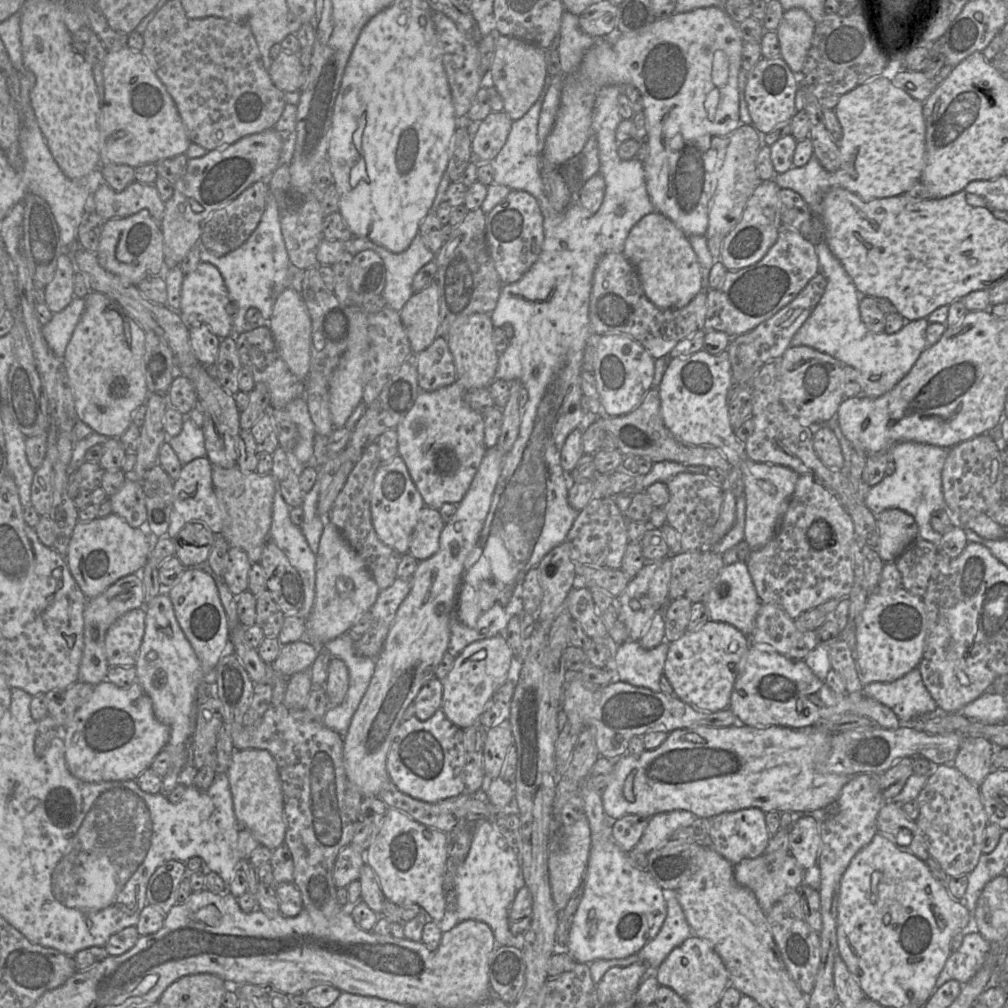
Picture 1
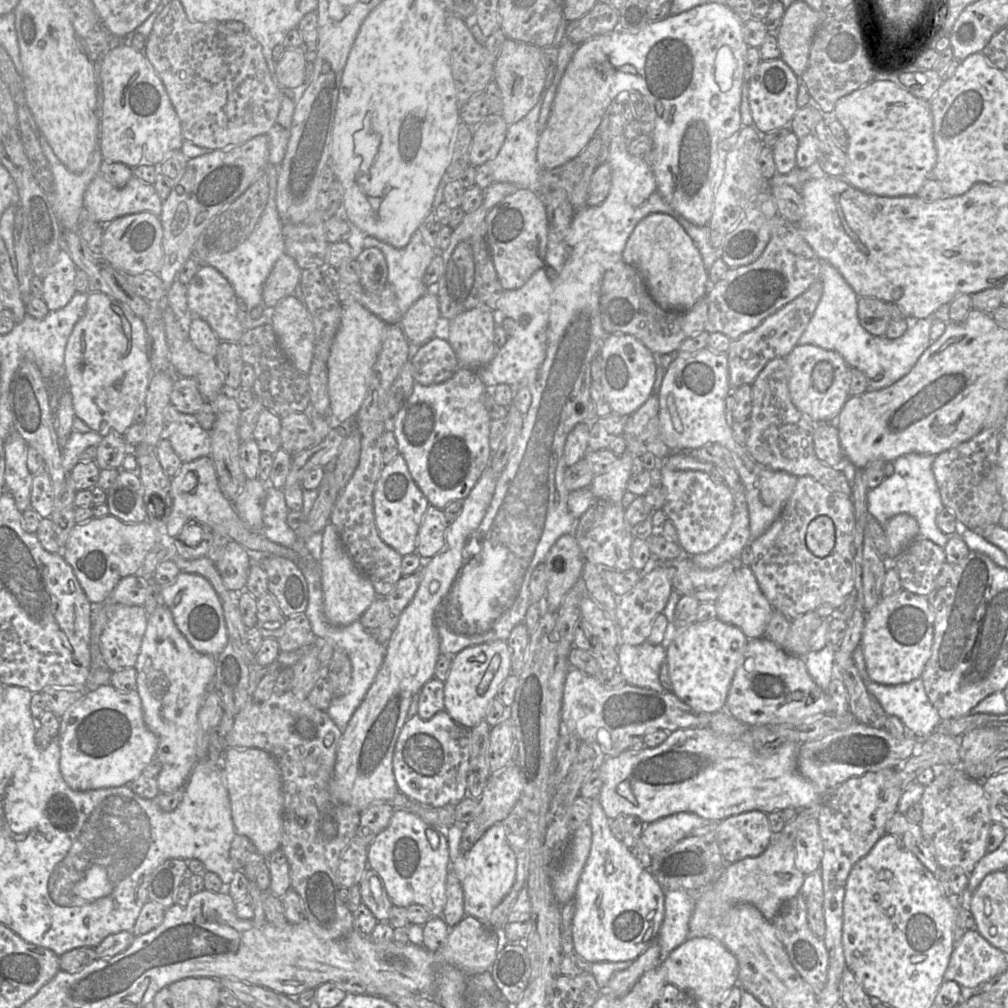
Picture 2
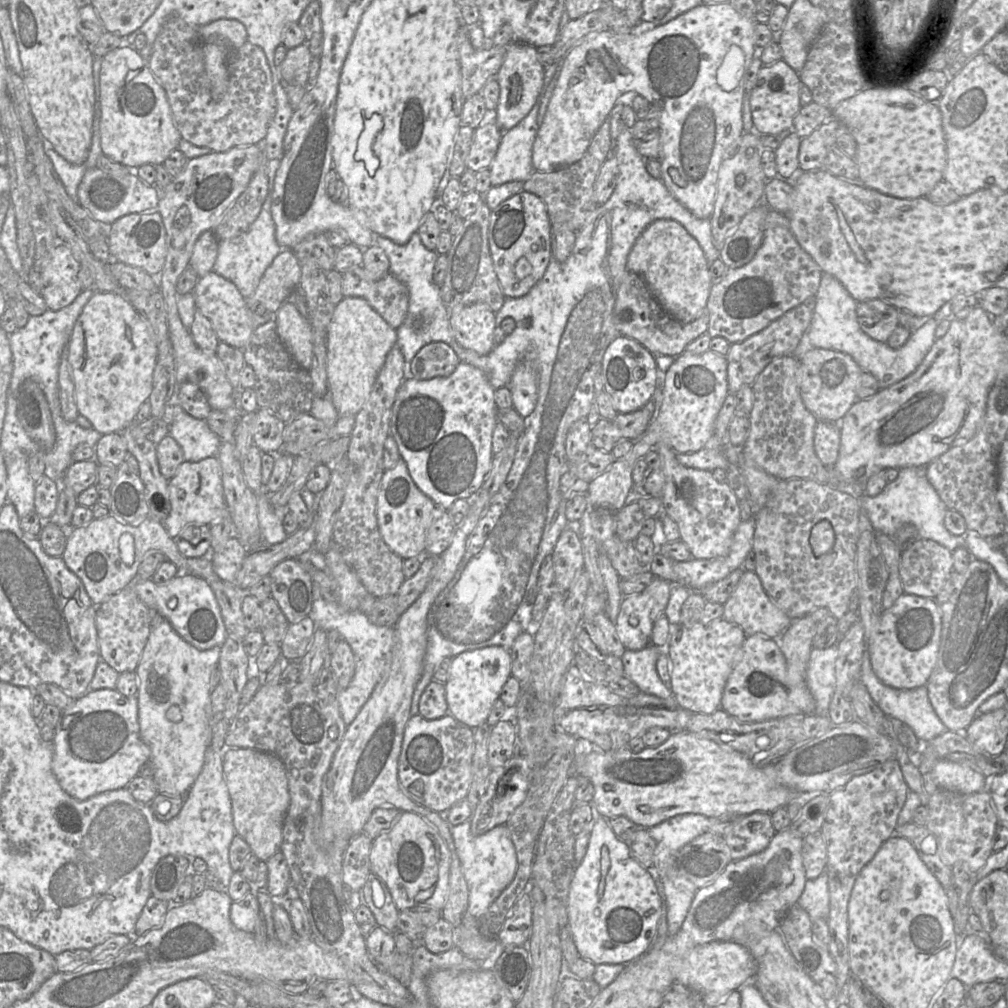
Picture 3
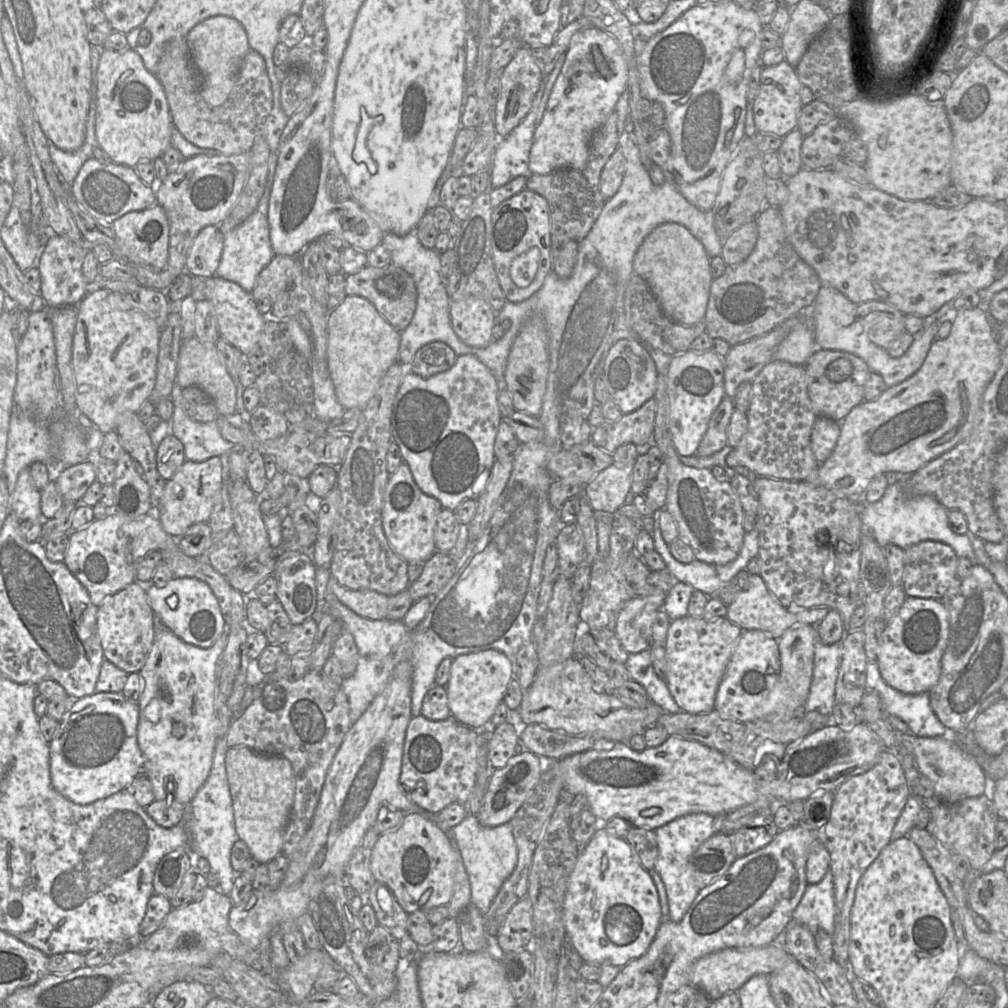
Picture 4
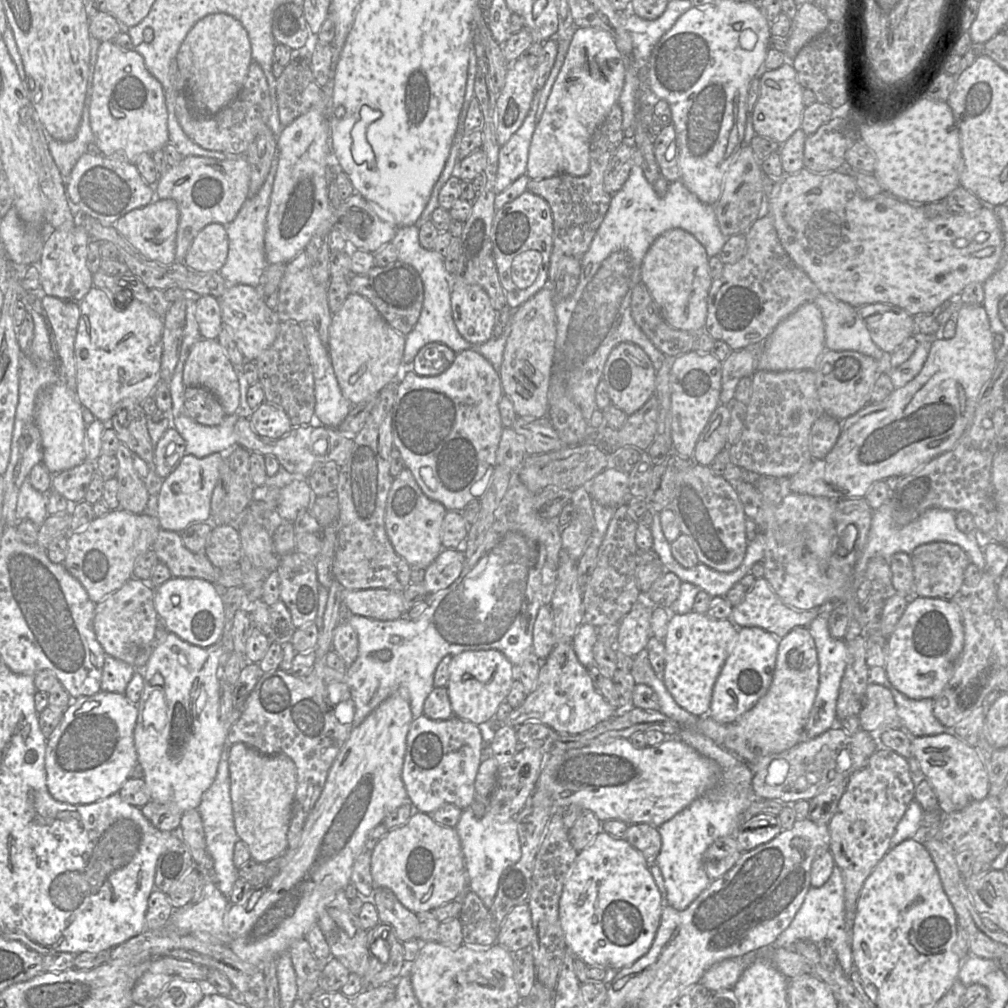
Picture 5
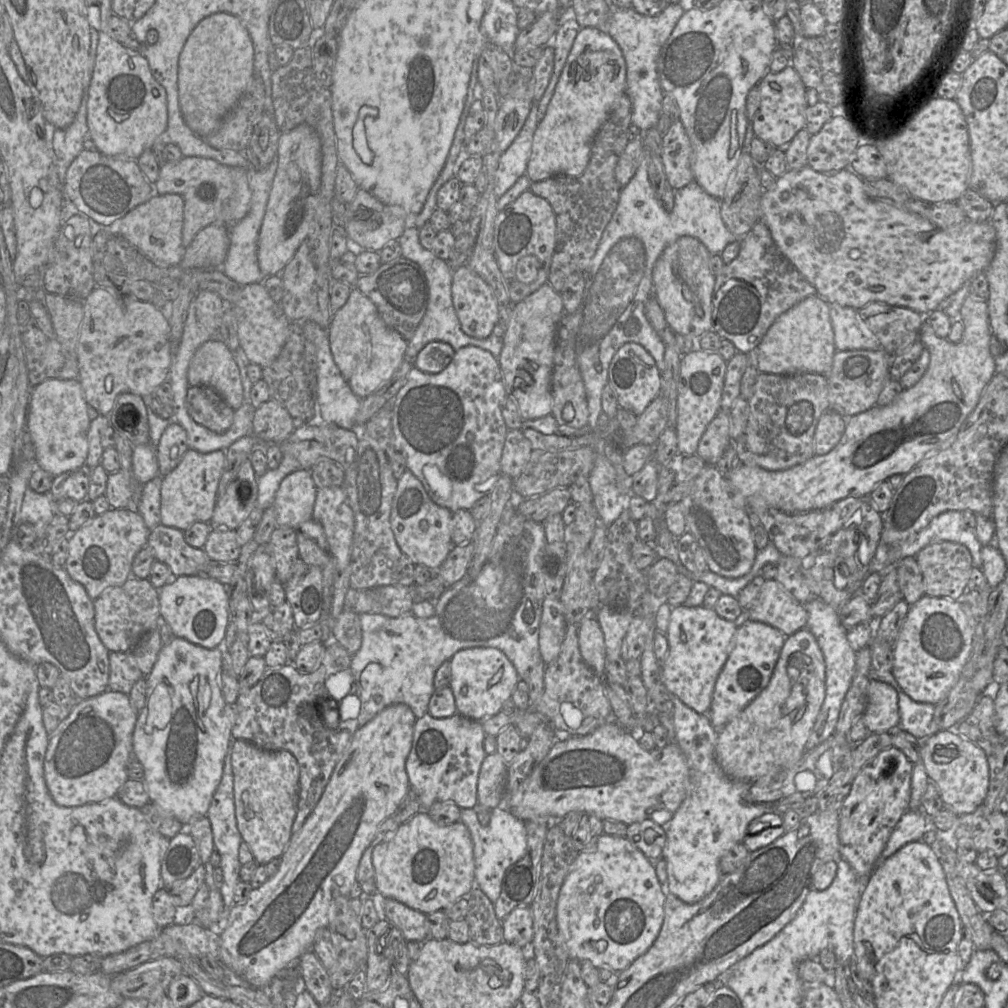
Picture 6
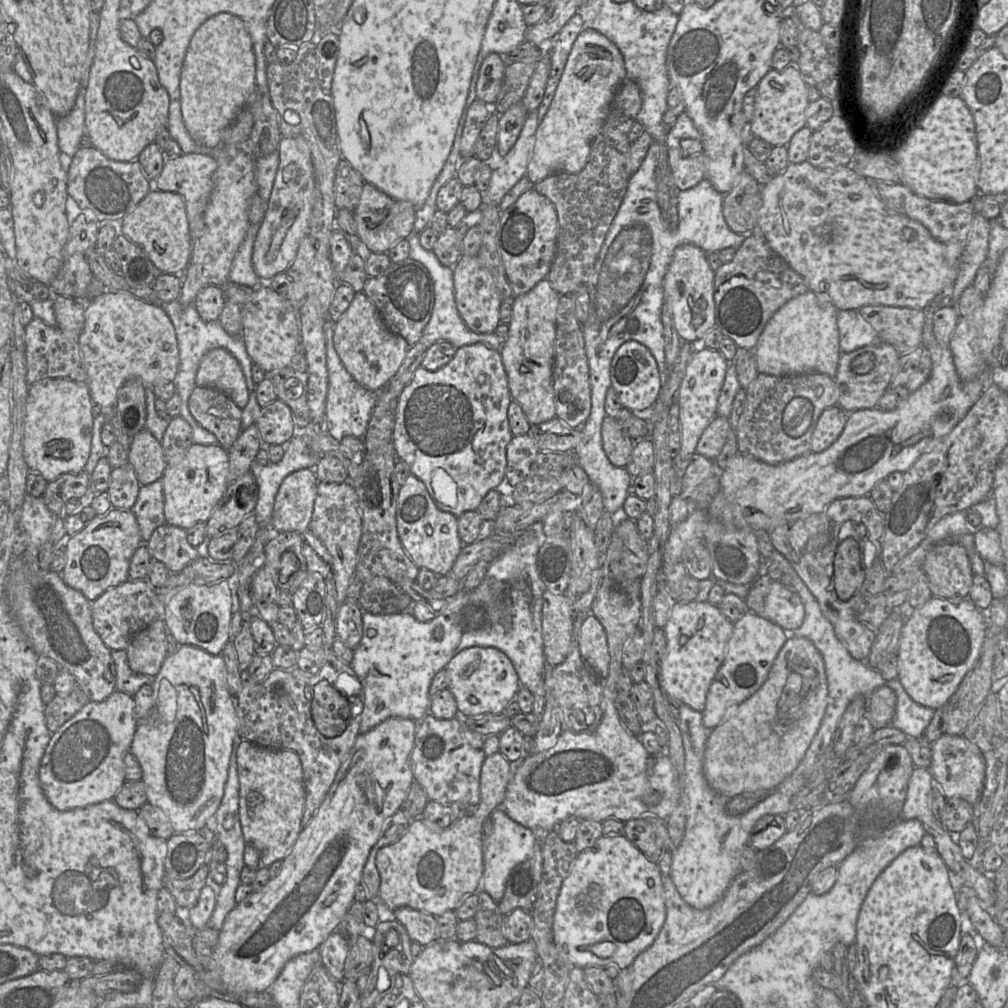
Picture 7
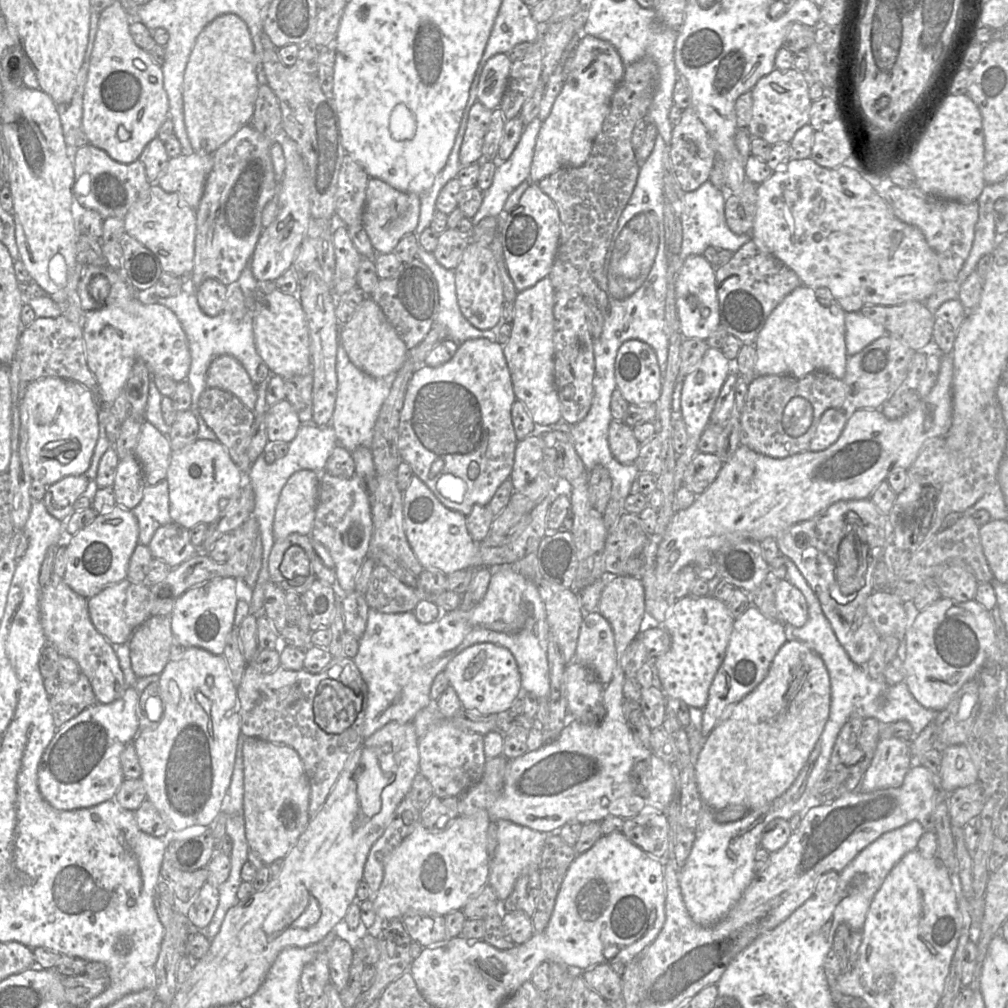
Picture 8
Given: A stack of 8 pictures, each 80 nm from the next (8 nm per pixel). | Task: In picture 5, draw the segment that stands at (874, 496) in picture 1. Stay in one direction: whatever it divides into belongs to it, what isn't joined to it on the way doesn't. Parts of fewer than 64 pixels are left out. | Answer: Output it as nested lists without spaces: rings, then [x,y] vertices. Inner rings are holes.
[[[890,498],[878,509],[873,510],[866,545],[859,553],[853,569],[853,589],[855,593],[860,583],[865,579],[865,572],[870,559],[879,556],[888,560],[889,563],[889,558],[893,554],[904,552],[910,555],[916,547],[930,542],[949,542],[956,544],[967,553],[971,563],[977,566],[981,571],[986,570],[983,548],[978,544],[975,532],[961,532],[955,523],[955,513],[956,512],[944,509],[930,508],[915,521],[906,526],[897,527],[892,520]]]

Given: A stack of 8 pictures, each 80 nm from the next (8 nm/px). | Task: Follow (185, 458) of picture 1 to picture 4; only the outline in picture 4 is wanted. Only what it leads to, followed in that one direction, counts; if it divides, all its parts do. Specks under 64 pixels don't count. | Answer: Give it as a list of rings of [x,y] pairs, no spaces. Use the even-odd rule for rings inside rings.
[[[177,383],[173,386],[170,398],[174,410],[170,433],[182,442],[185,458],[201,462],[214,456],[227,456],[235,444],[221,436],[216,421],[198,422],[190,418],[182,407],[182,388]]]

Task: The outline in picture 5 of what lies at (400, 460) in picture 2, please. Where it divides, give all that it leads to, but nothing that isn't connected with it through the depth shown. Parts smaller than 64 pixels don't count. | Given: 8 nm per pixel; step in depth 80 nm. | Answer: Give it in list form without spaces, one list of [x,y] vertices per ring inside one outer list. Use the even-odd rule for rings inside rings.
[[[404,468],[394,477],[388,493],[385,511],[385,529],[396,551],[410,566],[427,568],[443,549],[441,526],[447,509],[428,498],[421,490],[411,471]]]

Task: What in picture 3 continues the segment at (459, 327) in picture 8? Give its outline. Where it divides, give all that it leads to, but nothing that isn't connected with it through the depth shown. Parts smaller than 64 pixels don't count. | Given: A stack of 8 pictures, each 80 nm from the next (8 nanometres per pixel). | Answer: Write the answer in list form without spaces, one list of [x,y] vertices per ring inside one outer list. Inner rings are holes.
[[[418,232],[412,234],[405,245],[398,245],[390,239],[375,235],[372,246],[377,245],[386,253],[390,268],[389,272],[399,281],[406,285],[409,291],[409,304],[406,318],[402,325],[396,329],[397,345],[400,348],[406,363],[410,363],[418,351],[431,342],[445,342],[460,358],[458,350],[468,353],[475,353],[470,349],[462,347],[456,340],[450,327],[449,313],[445,307],[440,287],[433,280],[433,270],[438,253],[435,250],[427,249]]]

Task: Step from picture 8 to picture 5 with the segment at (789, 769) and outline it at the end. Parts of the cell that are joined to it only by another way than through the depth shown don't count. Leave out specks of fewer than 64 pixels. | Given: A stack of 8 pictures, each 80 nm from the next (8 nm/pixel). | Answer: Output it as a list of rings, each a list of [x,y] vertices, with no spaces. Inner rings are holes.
[[[796,627],[785,637],[779,639],[779,647],[772,683],[757,703],[736,722],[744,729],[747,740],[758,749],[760,755],[782,753],[801,742],[801,732],[806,724],[809,712],[813,706],[819,684],[819,663],[814,639],[808,627]]]

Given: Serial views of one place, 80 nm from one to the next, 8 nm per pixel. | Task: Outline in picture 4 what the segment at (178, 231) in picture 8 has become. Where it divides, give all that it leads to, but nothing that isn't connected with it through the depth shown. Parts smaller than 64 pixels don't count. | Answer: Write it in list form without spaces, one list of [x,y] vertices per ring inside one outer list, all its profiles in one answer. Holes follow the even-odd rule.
[[[160,205],[127,213],[113,222],[112,229],[119,248],[129,262],[157,270],[167,267],[170,226],[166,212]]]

